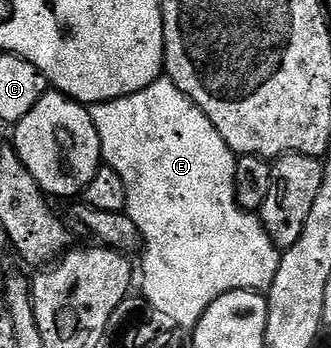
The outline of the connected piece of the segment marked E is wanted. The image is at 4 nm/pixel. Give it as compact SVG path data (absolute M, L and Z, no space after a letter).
M159 78L153 80L147 88L140 90L136 94L125 96L119 100L109 100L103 104L93 105L90 108L90 117L96 126L96 134L100 138L105 167L116 170L116 174L120 174L120 182L124 182L125 213L136 226L144 248L146 244L146 257L142 260L142 292L146 295L143 296L145 303L151 304L160 314L168 314L168 318L172 322L179 324L183 329L190 330L197 325L198 319L206 313L208 306L216 298L241 288L251 290L269 289L270 283L276 278L280 250L274 245L272 238L268 238L261 219L255 213L245 212L236 202L236 166L238 165L236 154L226 145L224 138L220 138L216 126L212 126L212 122L208 122L206 115L170 79Z

